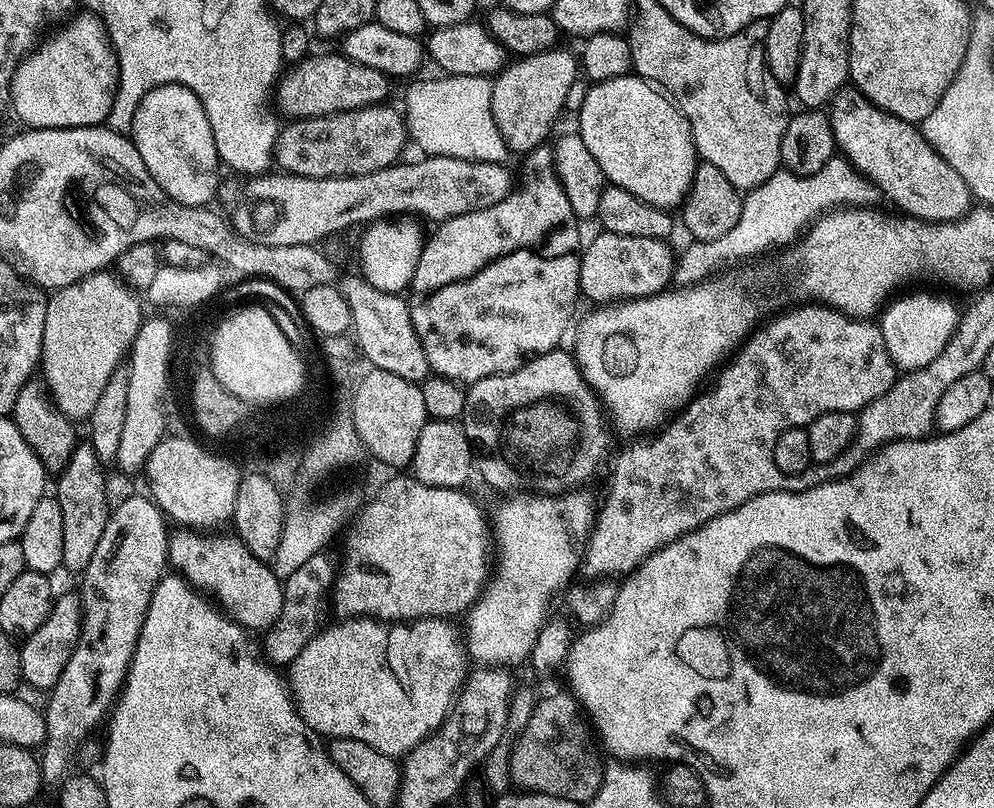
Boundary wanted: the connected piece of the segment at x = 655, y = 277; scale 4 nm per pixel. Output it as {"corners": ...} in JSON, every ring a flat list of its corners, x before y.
{"corners":[[603,230,597,233,582,248,580,291,583,299,593,300,596,306,613,306,627,300,642,300,657,295,673,283,676,256,668,240,634,238]]}

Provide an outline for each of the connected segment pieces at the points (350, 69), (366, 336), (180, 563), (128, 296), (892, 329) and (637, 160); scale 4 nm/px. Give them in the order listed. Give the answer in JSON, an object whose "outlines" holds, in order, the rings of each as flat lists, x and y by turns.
{"outlines":[[[342,54,336,56,309,55,307,60,289,67,279,77,276,100,281,113,284,112,288,118,307,118,309,116,329,116,339,112,349,112,359,108,369,108,375,104,385,103,389,98,388,91,392,88,393,81,382,70,374,70,374,66,362,66,358,62,348,60]],[[344,276,338,280,338,287,352,311,351,331,354,333,355,341,359,344,359,355,364,360,368,359,372,368,387,370,390,374,398,374,398,378,406,378,406,382,420,384,427,378,432,372,432,367,426,358,426,350,422,350,418,330,414,328,409,301,403,295,383,292,381,288,370,286,370,282,363,278,355,280,352,276]],[[188,530,181,533,181,536,173,535,168,542,171,567,193,585,207,590,213,597,218,596,219,605,246,630,271,628,282,614,284,585,281,577,265,561,254,558,239,538,203,540,200,537,203,535]],[[115,271,94,272,48,296,46,326,42,334,42,379,60,413,73,422,87,421,106,382,131,353,142,323,140,300]],[[912,292,909,296,900,296,889,303,879,313,880,333,886,342,886,350,896,363,897,369,913,372,922,366,930,366,950,342,954,330,960,321,961,309,955,308,944,296,935,296,932,292]],[[636,74,593,83,582,102,578,119,582,142,586,142,590,154,594,154,598,166,602,166,602,174,608,184,630,190,634,198,642,198,642,202,650,202,650,206,672,210,675,204,676,207,683,205,696,173,696,147,690,134,690,122,686,122,679,108,659,88]]]}

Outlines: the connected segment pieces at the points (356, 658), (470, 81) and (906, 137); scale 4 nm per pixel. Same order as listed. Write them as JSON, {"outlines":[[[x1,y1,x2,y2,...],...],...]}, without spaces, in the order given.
{"outlines":[[[353,616,337,621,329,628,321,627,316,637,306,642,302,654,287,665,286,679,296,709,321,738,354,738,374,746,378,754,403,758,439,730,468,679,470,657,461,629,459,632,448,618,385,622]],[[453,76,451,78,440,78,444,80,420,80,417,79,415,82,417,84,412,84,408,88,408,93,405,94,404,96,404,108,402,107,402,115,404,118,405,124,408,125,408,134,411,140,411,143,414,145,415,143,417,144,418,147,421,148,421,153,423,153,424,156,449,156,450,158,462,158,463,160,477,160,478,162,494,162,495,164,504,164,505,161,507,161,506,158,509,159,510,153,508,150,508,147,506,146,506,142,502,138,502,134,498,130,498,126,494,122,494,110,492,109,492,80,489,79,487,76]],[[854,86,841,88,833,98,830,119,837,149,880,189,885,201,897,204,903,215,929,224,945,224,959,221,972,212,974,197,962,174,928,145,915,123,881,111]]]}

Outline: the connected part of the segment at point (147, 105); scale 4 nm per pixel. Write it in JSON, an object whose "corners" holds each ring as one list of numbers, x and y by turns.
{"corners":[[168,83,148,91,135,108,130,139,151,177,170,200,191,208,209,207,213,203,222,170,201,99,189,87]]}

